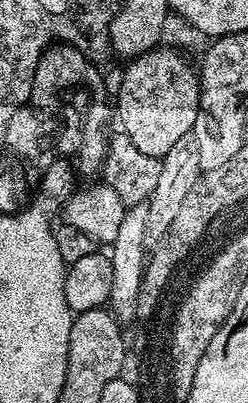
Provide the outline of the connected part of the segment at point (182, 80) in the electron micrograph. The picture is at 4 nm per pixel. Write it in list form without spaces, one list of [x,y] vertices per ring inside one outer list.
[[[156,48],[147,54],[142,54],[140,58],[130,59],[126,63],[127,71],[123,74],[123,79],[119,82],[119,106],[117,102],[117,122],[118,129],[129,140],[133,140],[133,145],[141,152],[162,156],[181,140],[181,136],[192,133],[199,111],[199,77],[200,71],[191,67],[191,62],[187,58],[182,58],[175,50],[163,50]]]

